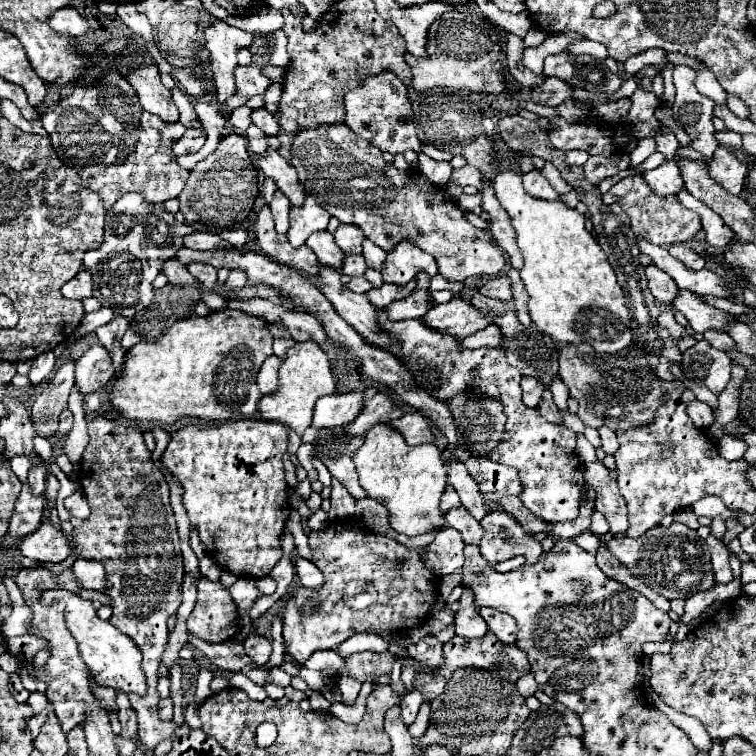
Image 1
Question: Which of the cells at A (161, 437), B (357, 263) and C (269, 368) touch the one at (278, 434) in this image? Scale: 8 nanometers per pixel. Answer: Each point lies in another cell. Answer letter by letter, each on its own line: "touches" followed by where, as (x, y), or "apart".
A: touches (166, 448)
B: apart
C: apart

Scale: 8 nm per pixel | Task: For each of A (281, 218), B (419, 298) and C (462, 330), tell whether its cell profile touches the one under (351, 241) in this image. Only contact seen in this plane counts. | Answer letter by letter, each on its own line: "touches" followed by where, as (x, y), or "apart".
A: apart
B: apart
C: apart

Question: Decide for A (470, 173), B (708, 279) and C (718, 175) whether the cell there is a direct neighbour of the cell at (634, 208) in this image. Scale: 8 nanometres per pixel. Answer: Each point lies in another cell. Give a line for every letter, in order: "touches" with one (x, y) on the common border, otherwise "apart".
A: apart
B: touches (652, 242)
C: apart

